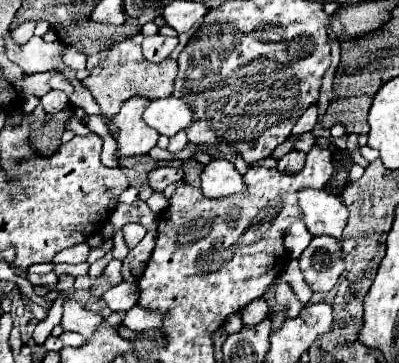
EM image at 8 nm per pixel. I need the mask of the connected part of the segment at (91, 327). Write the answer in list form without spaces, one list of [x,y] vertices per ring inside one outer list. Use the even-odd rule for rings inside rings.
[[[68,299],[64,301],[64,317],[60,325],[64,327],[64,331],[76,331],[84,337],[90,337],[104,325],[104,317],[100,313],[84,309],[78,301]]]

